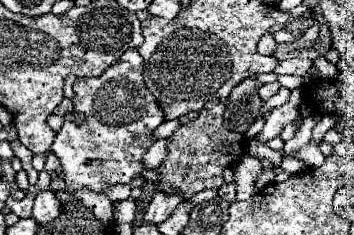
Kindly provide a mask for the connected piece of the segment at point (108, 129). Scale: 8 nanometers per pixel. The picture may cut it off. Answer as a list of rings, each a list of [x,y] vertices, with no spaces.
[[[128,49],[116,65],[110,65],[100,77],[80,77],[74,83],[74,111],[84,113],[84,125],[76,125],[72,113],[64,115],[64,125],[56,133],[50,151],[58,157],[66,189],[104,191],[114,185],[130,183],[146,171],[142,157],[156,141],[154,129],[164,123],[164,111],[142,79],[142,57],[138,49]]]

